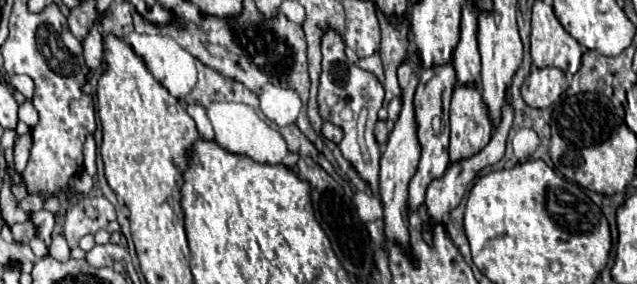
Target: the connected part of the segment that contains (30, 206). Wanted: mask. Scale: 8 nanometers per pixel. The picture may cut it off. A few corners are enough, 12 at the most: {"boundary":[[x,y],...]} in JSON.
{"boundary":[[26,195],[18,207],[29,213],[42,210],[43,198]]}

